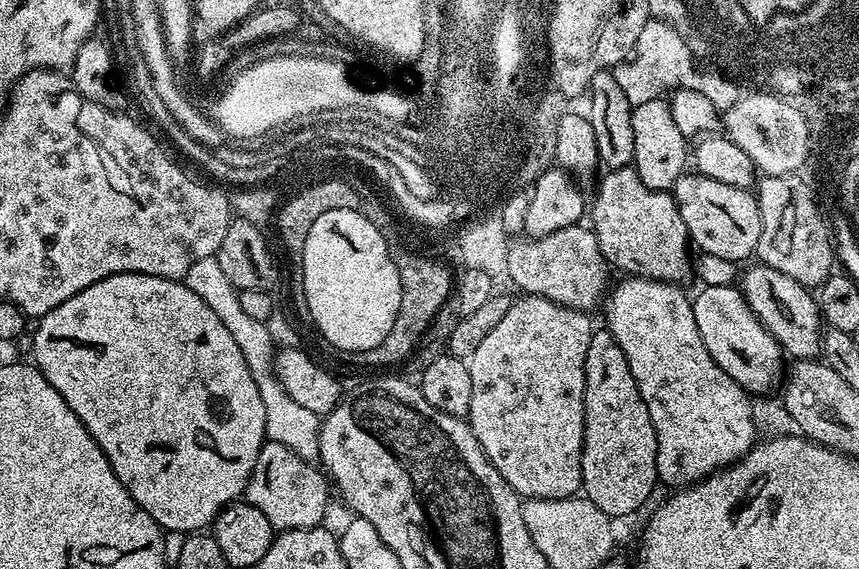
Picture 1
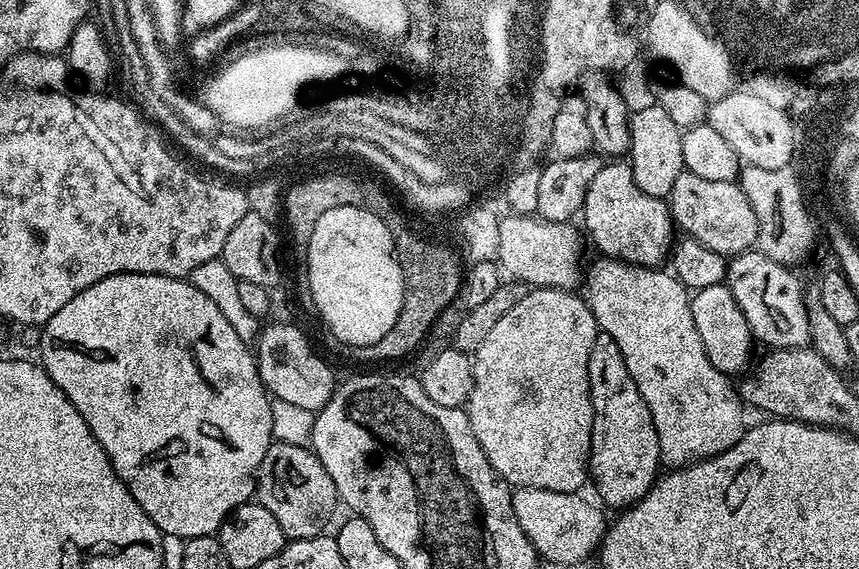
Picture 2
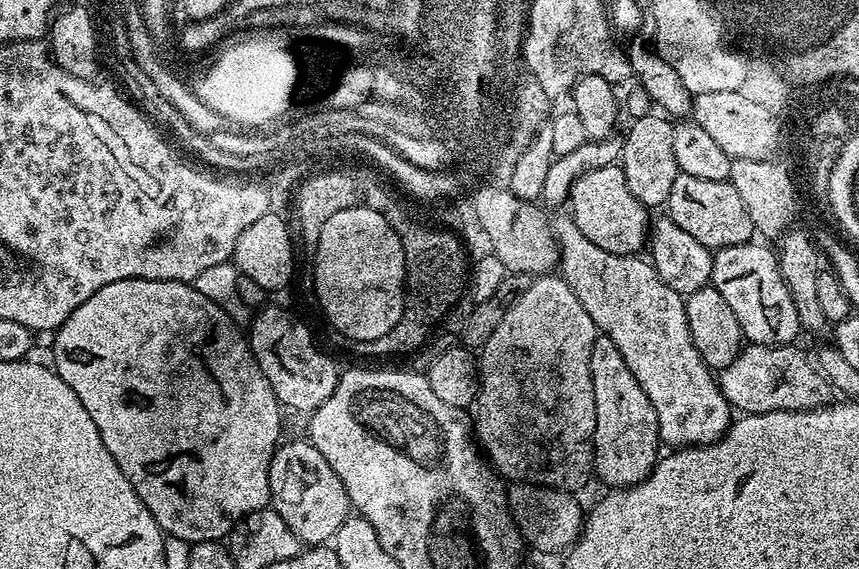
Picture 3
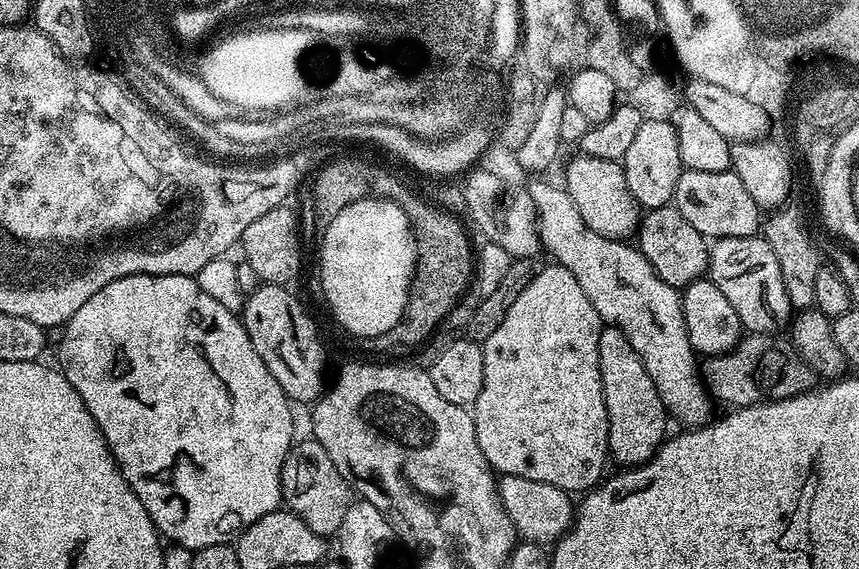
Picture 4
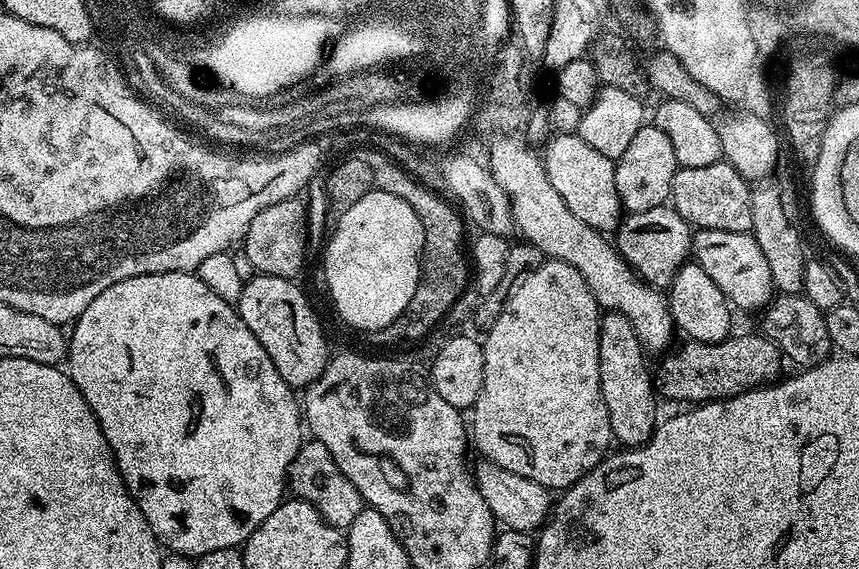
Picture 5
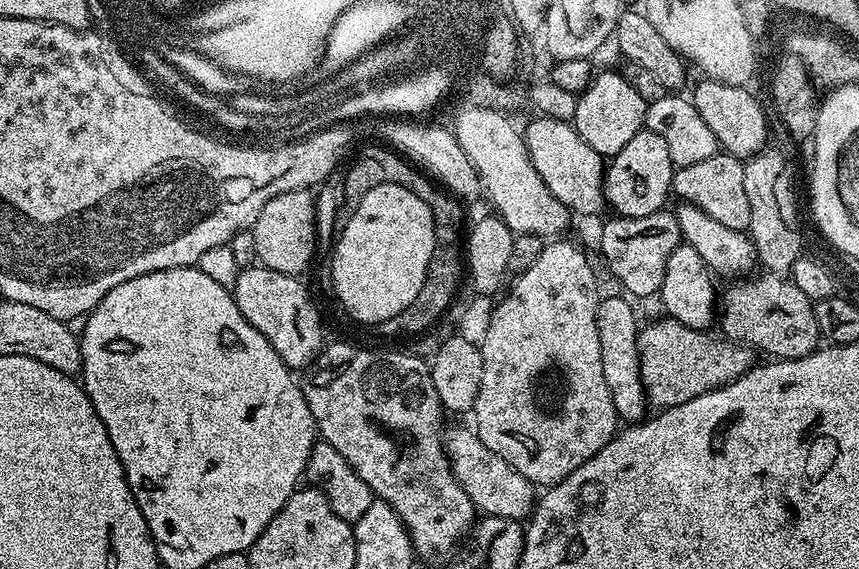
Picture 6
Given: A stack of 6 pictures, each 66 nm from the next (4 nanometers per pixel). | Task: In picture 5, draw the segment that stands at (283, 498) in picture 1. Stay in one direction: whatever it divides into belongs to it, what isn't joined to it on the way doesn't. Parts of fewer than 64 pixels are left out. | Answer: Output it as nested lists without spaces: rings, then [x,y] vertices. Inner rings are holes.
[[[314,438],[301,443],[294,462],[288,468],[287,487],[295,499],[313,504],[326,523],[341,530],[348,529],[366,506],[358,486],[354,486],[354,482],[350,482],[350,478],[338,470],[338,462],[334,462],[330,450],[326,450],[326,446]]]

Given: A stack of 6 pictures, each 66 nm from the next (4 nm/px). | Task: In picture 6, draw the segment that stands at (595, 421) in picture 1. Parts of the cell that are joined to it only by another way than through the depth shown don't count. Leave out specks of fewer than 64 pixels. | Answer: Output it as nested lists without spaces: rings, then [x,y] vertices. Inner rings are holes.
[[[605,295],[598,302],[596,321],[598,346],[602,346],[602,374],[606,374],[606,386],[610,386],[610,398],[614,398],[617,417],[621,421],[628,420],[624,422],[640,422],[645,419],[644,411],[649,411],[650,408],[642,386],[638,362],[638,338],[642,324],[641,321],[636,321],[636,312],[632,309],[633,301],[620,296]]]

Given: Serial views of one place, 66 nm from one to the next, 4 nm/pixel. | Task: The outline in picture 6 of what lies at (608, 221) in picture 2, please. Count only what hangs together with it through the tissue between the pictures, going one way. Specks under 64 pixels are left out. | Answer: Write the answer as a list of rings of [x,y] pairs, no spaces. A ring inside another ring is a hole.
[[[540,116],[526,128],[524,141],[534,162],[534,170],[542,174],[546,190],[550,190],[550,194],[554,194],[558,202],[580,216],[596,216],[600,211],[605,211],[605,157],[600,156],[589,141],[582,139],[569,121]]]

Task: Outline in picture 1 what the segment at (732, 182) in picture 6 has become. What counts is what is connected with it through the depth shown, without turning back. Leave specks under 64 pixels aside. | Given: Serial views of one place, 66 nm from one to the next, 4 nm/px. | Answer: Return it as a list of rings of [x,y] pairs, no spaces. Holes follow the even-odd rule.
[[[685,174],[677,178],[670,191],[676,197],[682,222],[686,222],[689,241],[695,247],[697,244],[701,253],[737,262],[743,262],[747,256],[755,257],[762,218],[755,195],[749,189],[726,186],[726,182],[714,182],[714,178],[699,174]]]

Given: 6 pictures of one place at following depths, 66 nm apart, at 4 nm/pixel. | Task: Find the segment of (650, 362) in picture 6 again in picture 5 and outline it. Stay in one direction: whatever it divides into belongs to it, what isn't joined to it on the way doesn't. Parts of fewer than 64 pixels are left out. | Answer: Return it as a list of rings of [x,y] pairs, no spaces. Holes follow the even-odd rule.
[[[757,334],[757,336],[736,335],[729,335],[727,340],[713,344],[688,340],[681,348],[673,347],[667,353],[669,356],[660,364],[660,376],[658,372],[659,395],[661,397],[669,396],[672,400],[689,400],[687,403],[695,406],[710,400],[726,400],[730,396],[737,396],[740,392],[748,392],[752,388],[759,388],[775,381],[781,375],[782,353],[779,346],[763,334]]]

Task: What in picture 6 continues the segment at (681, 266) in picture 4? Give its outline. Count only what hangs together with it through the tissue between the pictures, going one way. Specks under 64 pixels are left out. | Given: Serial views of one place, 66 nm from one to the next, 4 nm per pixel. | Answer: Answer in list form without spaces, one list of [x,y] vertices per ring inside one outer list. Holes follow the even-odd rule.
[[[661,210],[646,214],[646,218],[613,215],[611,219],[600,232],[600,252],[609,274],[625,288],[623,291],[629,297],[655,297],[662,278],[666,278],[666,262],[670,262],[670,254],[682,242],[675,211]]]

